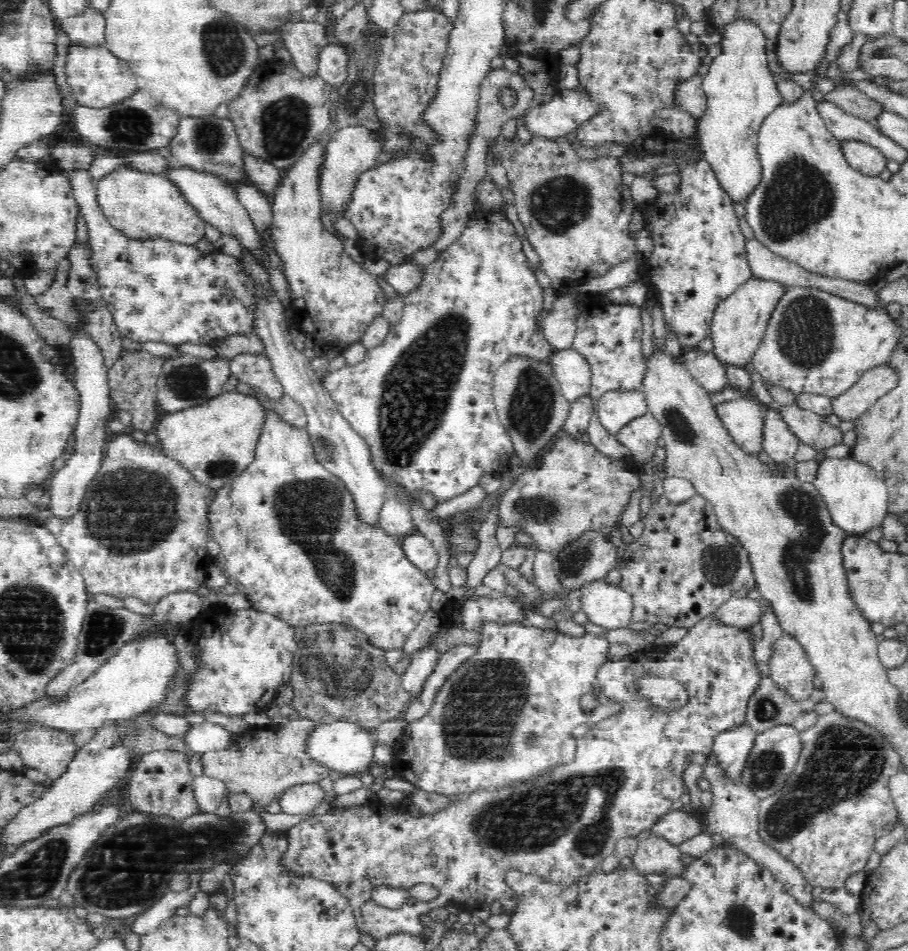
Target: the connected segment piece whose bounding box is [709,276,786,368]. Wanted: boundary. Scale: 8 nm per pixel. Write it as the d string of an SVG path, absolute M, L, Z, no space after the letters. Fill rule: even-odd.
M752 276L750 281L742 284L740 288L736 289L736 292L733 292L718 304L713 315L709 337L712 340L713 355L722 365L745 368L751 362L759 342L763 339L770 314L774 312L779 296L785 288L786 286L781 284L760 280Z

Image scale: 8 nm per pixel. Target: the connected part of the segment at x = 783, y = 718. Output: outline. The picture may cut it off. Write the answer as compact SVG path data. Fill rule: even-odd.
M769 676L761 680L761 686L750 698L745 724L758 734L774 726L793 726L801 712L800 702L782 693Z

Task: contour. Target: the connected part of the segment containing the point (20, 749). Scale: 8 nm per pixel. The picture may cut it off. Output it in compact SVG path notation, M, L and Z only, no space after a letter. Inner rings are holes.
M46 727L17 731L10 740L26 768L41 770L52 780L66 770L78 750L74 744L74 736Z

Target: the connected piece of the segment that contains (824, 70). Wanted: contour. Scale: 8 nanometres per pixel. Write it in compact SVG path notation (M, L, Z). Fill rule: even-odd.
M838 9L837 18L831 31L828 31L827 40L823 55L819 58L817 65L810 71L814 80L828 80L828 68L830 64L839 57L840 51L845 44L852 40L853 34L848 24L846 10Z

